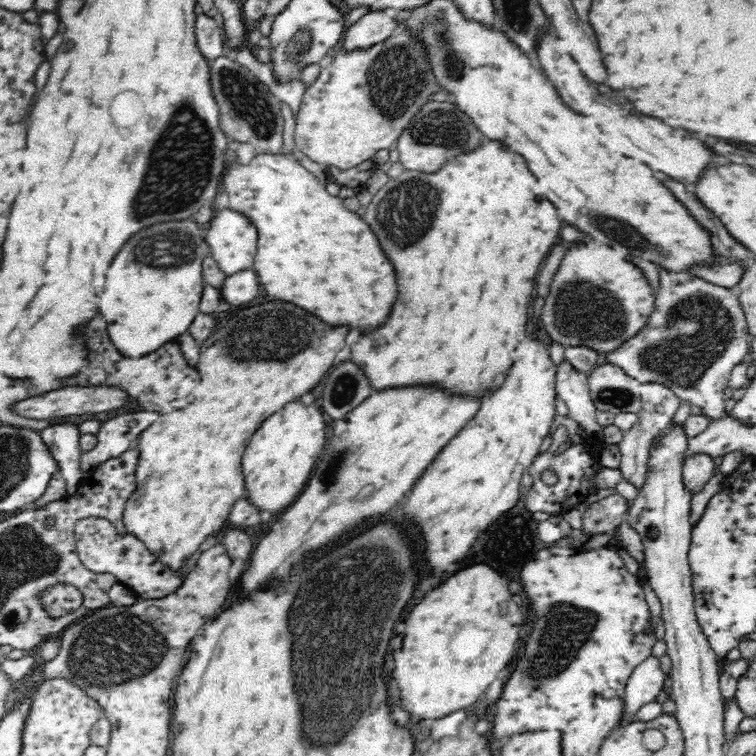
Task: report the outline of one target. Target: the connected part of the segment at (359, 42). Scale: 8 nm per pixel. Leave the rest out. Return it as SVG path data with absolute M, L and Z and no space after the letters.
M390 10L368 11L354 24L349 24L338 46L344 50L344 44L356 44L359 48L370 48L386 40L400 21Z

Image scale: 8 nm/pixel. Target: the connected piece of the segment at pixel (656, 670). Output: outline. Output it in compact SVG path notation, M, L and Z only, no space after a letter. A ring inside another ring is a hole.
M653 656L633 669L625 686L624 718L656 699L664 688L664 677L659 659Z

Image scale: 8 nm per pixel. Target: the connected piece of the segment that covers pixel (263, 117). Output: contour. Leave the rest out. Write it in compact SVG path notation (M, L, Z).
M219 56L209 63L211 69L212 92L220 104L220 128L228 139L238 143L260 146L259 154L278 154L283 145L284 118L280 101L270 93L264 84L246 67L230 59Z

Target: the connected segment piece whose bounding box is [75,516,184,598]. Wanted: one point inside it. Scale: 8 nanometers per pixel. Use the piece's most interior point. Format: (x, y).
(102, 549)

